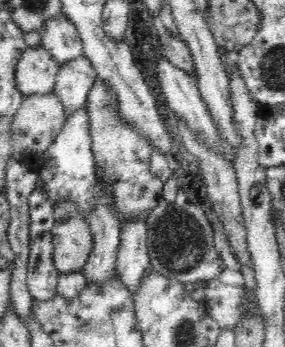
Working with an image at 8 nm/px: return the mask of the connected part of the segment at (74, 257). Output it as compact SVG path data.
M71 201L54 206L53 260L60 274L83 271L93 248L91 226Z

